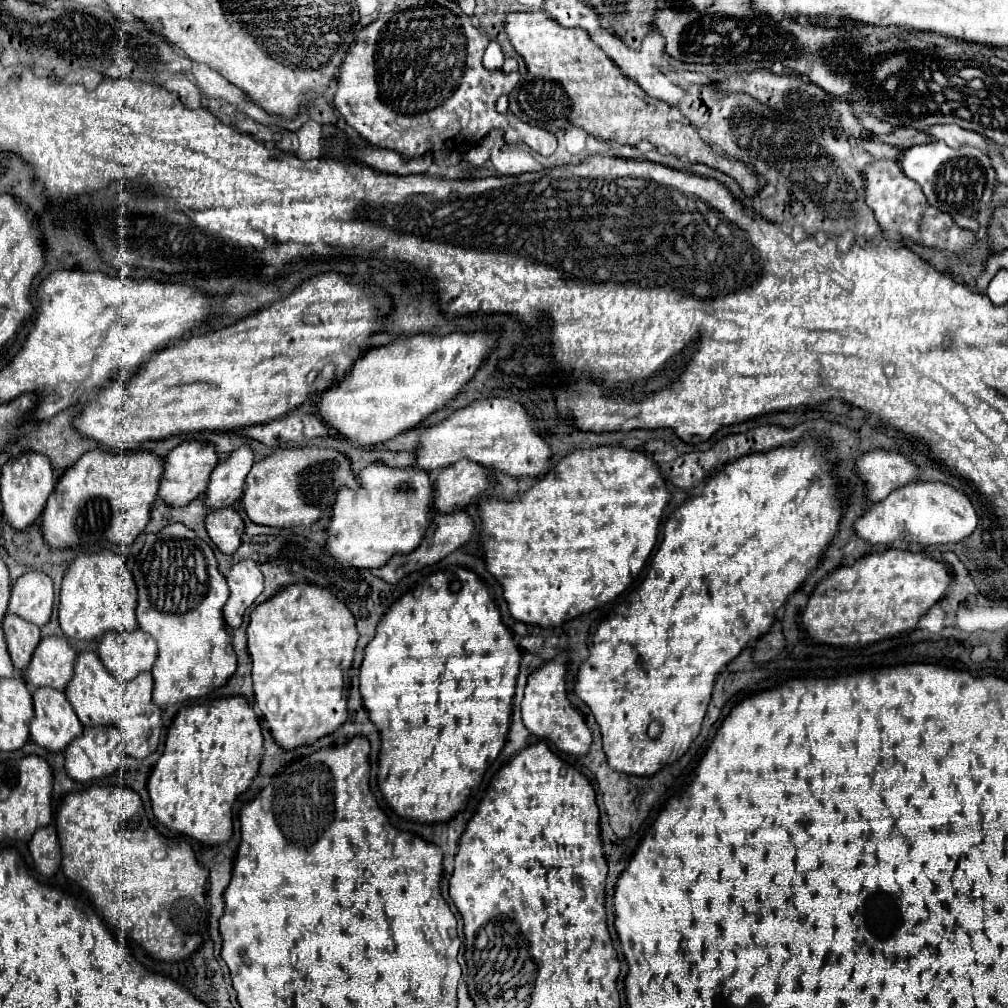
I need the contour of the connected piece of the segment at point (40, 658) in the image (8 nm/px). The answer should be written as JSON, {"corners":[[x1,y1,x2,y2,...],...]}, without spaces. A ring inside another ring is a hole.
{"corners":[[64,637,42,639,24,673,26,683,32,689,54,687,58,691,64,691,74,677,76,657,78,653,68,645]]}

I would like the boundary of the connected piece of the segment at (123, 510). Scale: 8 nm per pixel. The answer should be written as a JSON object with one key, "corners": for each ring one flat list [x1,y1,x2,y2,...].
{"corners":[[98,449,84,453,60,477,54,493,50,495,50,501,46,501,46,509,42,511,42,523,40,523,42,537,46,537,46,545,50,545,50,549,70,549,102,539,132,545,150,519,150,507,152,501,156,499,160,479,162,479,162,459,156,457,154,453,140,451,128,455,112,455]]}

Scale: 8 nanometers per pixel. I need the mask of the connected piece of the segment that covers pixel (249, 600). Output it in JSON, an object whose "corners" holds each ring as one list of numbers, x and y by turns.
{"corners":[[252,559,236,563,226,575,230,597,224,605,224,621,230,629,238,629,242,625,246,609,256,601,256,597,264,589,264,577,258,565]]}

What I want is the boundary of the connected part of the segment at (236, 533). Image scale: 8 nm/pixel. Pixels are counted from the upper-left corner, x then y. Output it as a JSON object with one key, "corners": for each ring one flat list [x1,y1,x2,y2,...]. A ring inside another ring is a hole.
{"corners":[[234,507,208,513,204,525,206,525,208,537,214,541,214,545,222,553,232,555,240,547,242,533,244,533,244,521]]}

